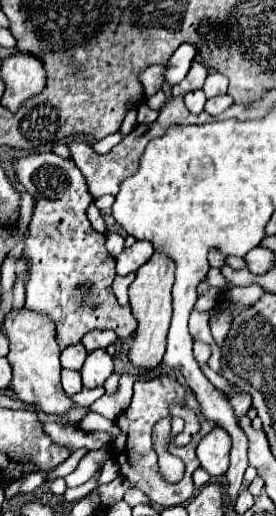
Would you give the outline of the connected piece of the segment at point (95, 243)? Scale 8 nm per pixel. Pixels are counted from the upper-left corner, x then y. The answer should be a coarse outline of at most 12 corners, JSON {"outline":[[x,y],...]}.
{"outline":[[17,158],[37,198],[25,308],[61,346],[135,332],[73,160]]}

